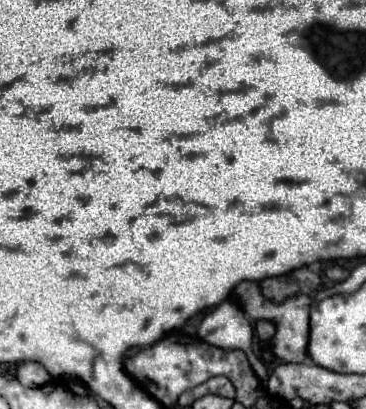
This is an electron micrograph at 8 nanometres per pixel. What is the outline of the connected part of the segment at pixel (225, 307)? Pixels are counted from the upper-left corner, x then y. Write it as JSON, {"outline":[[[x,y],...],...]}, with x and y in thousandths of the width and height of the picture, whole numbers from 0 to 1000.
{"outline":[[[609,736],[544,795],[538,819],[571,844],[604,853],[664,853],[719,946],[730,946],[735,912],[689,856],[691,795],[664,775],[664,760],[637,741]]]}

